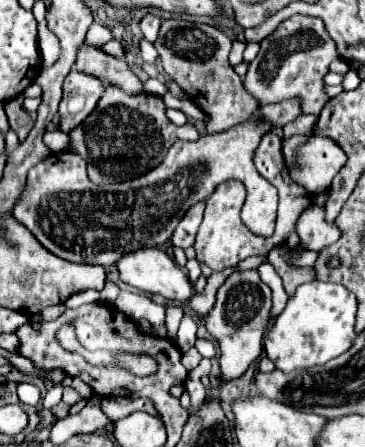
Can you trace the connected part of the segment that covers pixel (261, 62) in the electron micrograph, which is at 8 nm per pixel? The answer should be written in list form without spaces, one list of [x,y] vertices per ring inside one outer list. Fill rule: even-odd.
[[[292,16],[284,20],[272,34],[260,42],[258,56],[248,64],[244,88],[264,106],[276,104],[288,98],[298,98],[300,108],[306,114],[318,114],[330,100],[324,88],[324,76],[329,66],[338,58],[336,42],[332,42],[324,22],[312,16]]]

